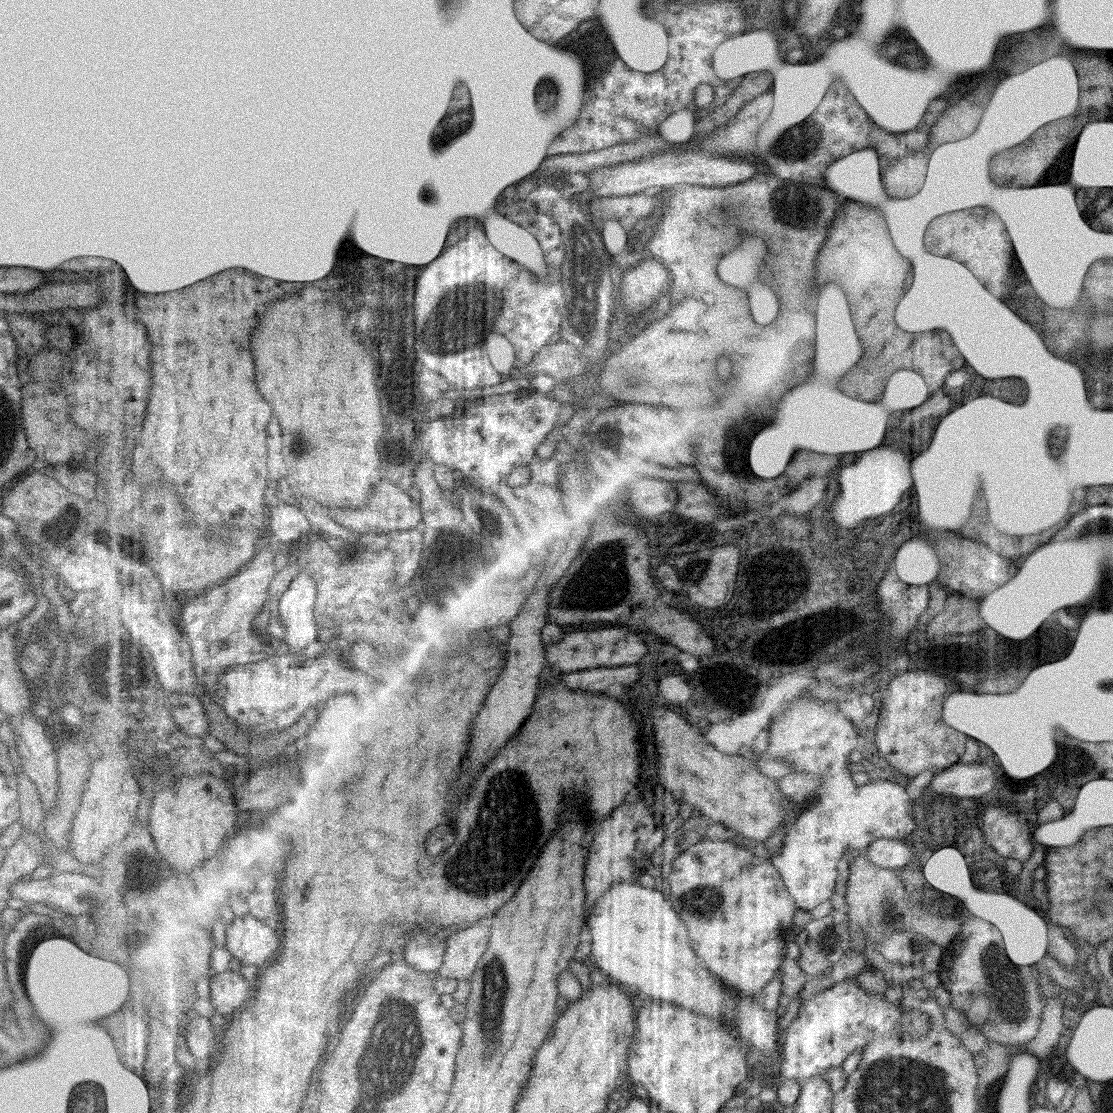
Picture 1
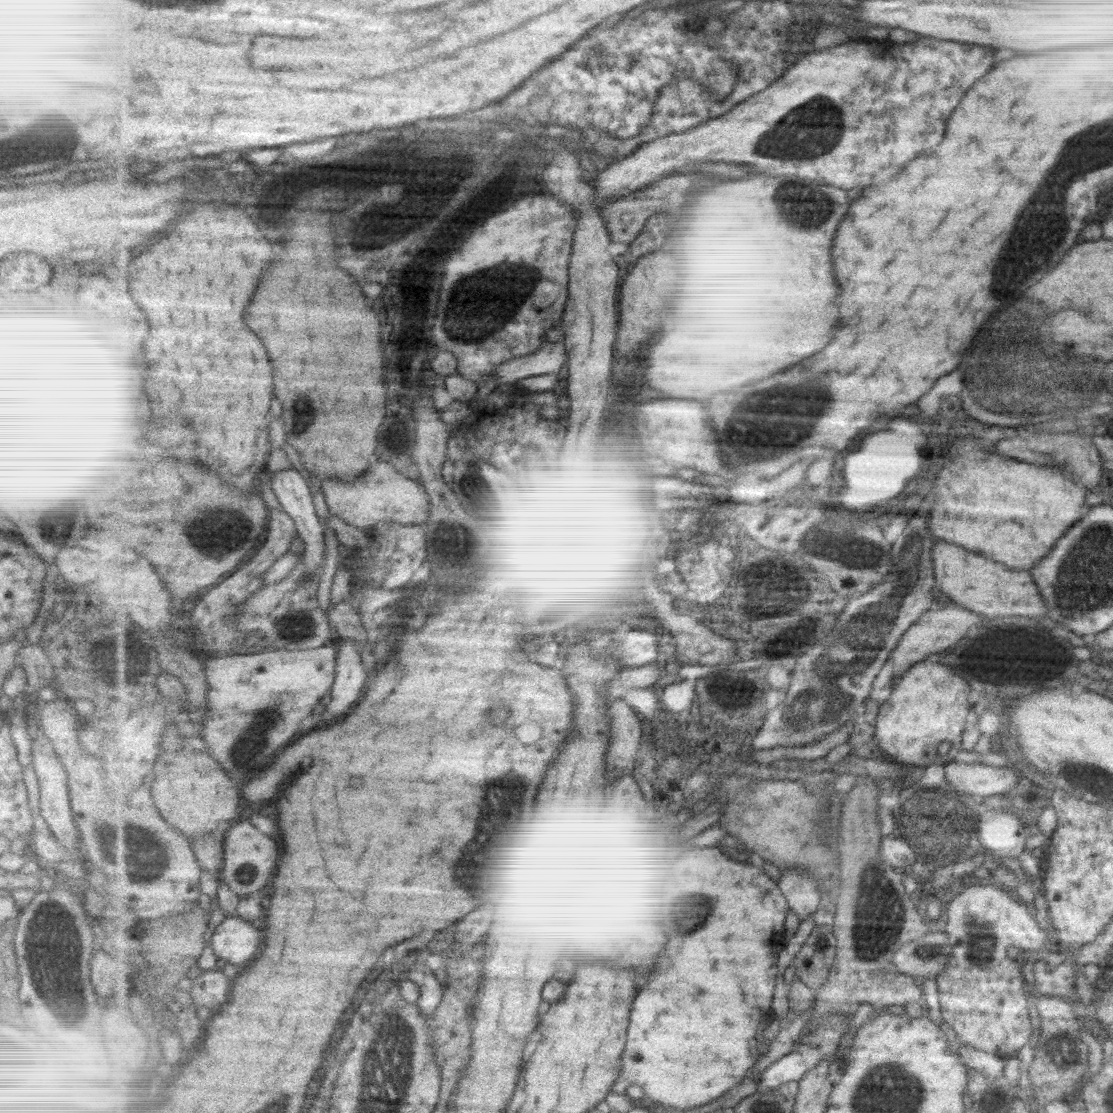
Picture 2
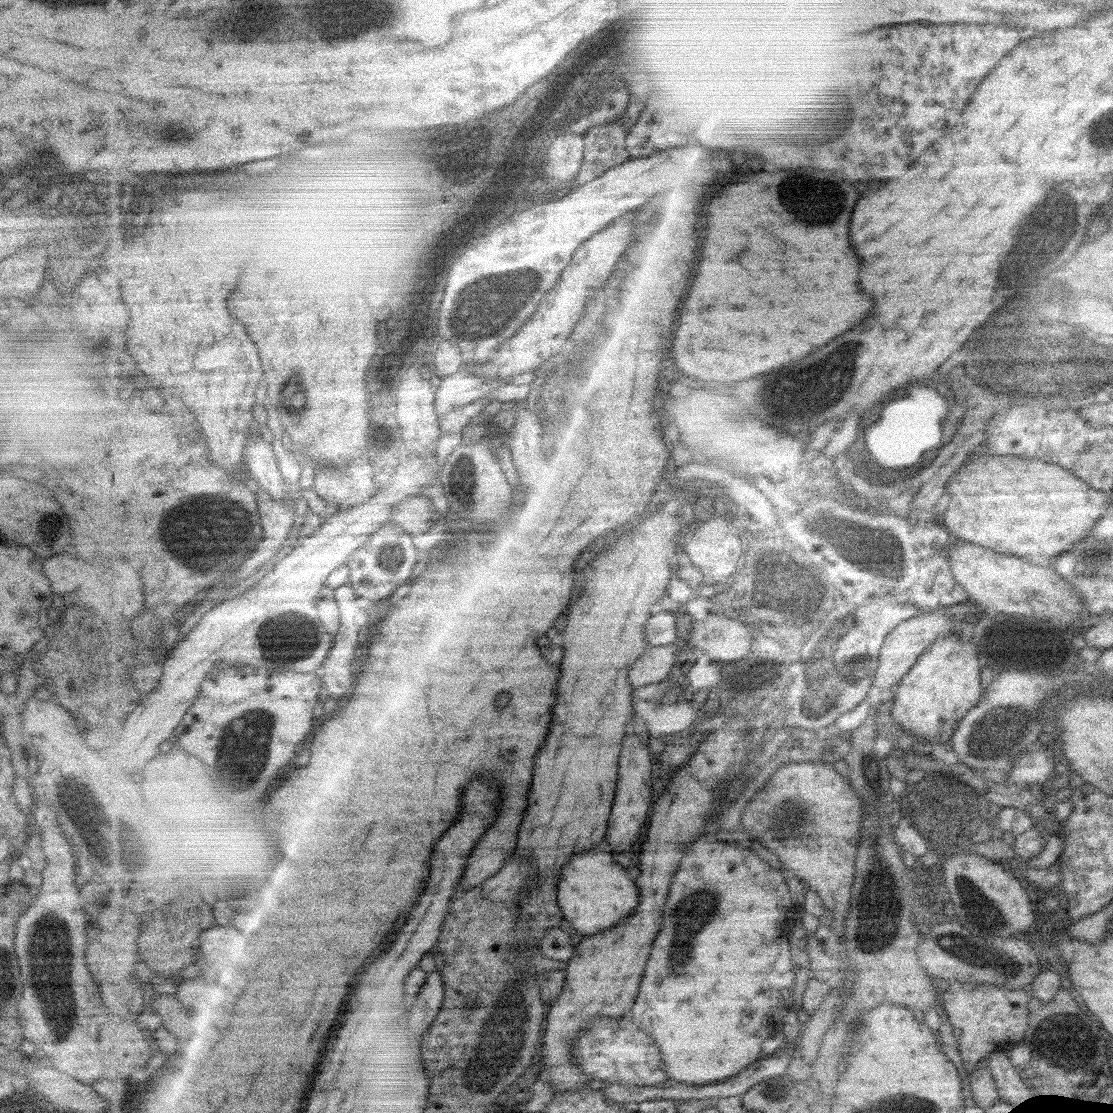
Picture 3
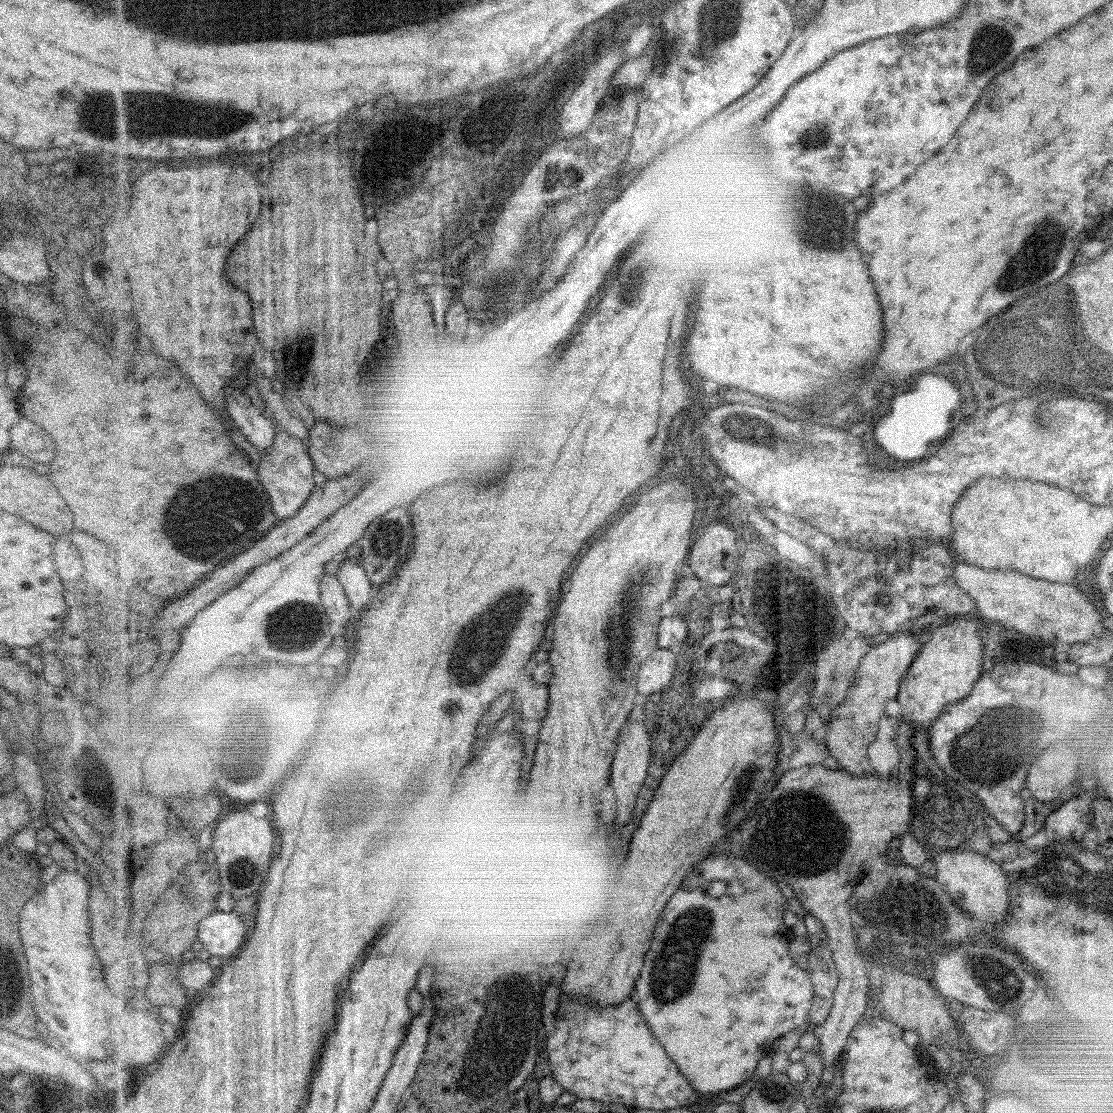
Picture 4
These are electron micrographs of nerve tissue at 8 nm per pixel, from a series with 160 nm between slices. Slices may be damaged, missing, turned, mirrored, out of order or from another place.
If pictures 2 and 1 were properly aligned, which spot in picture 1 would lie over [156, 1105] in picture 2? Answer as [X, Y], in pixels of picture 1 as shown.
[162, 1100]

